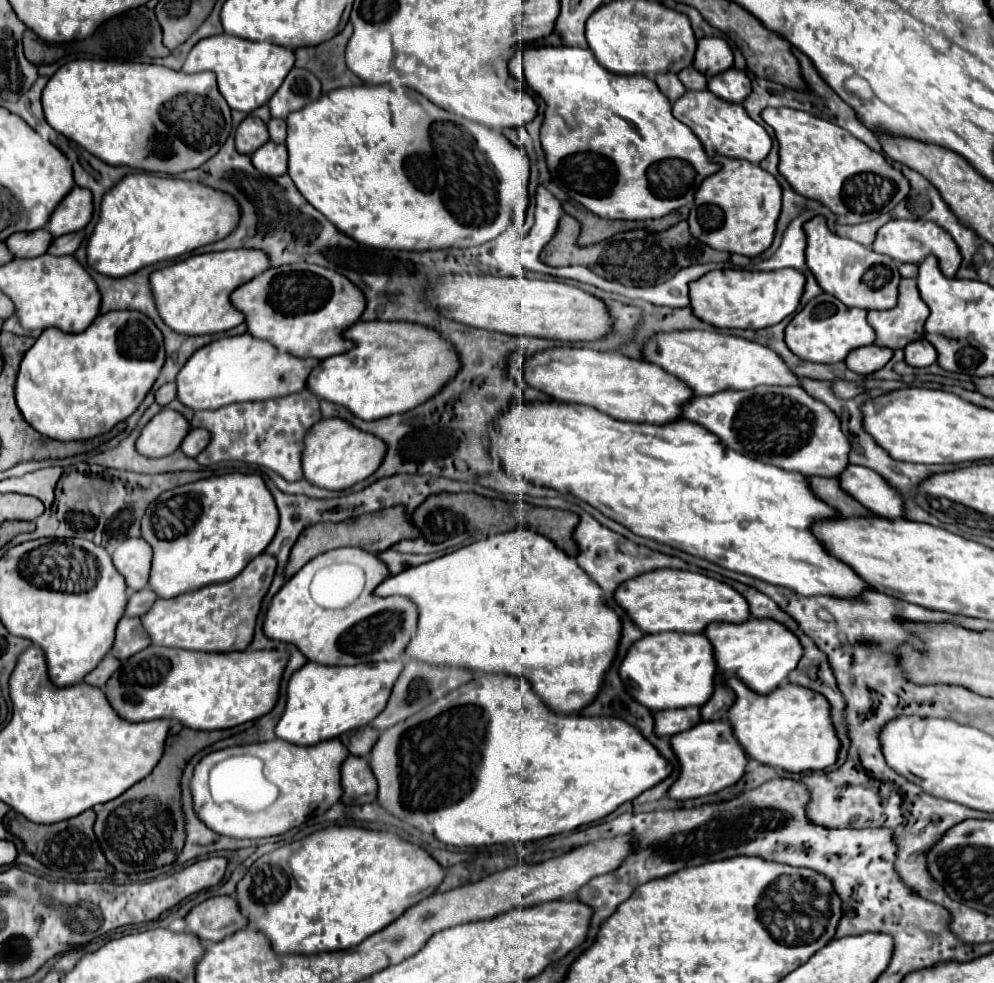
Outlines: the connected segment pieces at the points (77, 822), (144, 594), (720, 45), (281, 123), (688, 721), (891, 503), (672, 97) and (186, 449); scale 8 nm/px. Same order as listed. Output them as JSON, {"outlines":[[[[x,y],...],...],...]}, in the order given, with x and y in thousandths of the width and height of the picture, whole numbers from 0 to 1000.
{"outlines":[[[[13,824],[7,826],[3,832],[5,844],[9,844],[17,852],[21,852],[25,859],[25,865],[33,873],[43,877],[47,883],[63,885],[63,887],[88,887],[88,885],[106,885],[106,887],[110,885],[112,887],[112,881],[108,879],[108,875],[100,863],[100,857],[94,848],[94,836],[96,836],[94,824],[86,824],[84,828],[79,828],[75,832],[55,836],[55,838],[33,838],[33,836],[21,832],[19,828],[15,828]]],[[[144,598],[144,600],[140,600],[140,602],[134,602],[132,604],[132,608],[130,608],[130,612],[128,612],[128,619],[126,619],[126,627],[144,627],[152,616],[154,616],[154,612],[156,612],[156,602],[154,600],[148,600],[148,598]]],[[[705,39],[699,53],[697,67],[705,71],[711,79],[731,71],[737,67],[737,53],[735,47],[727,39]]],[[[273,120],[271,126],[271,138],[273,138],[273,144],[279,144],[279,146],[285,146],[287,144],[287,138],[289,138],[289,126],[287,122],[279,122],[279,120]]],[[[703,720],[667,722],[667,724],[659,724],[657,730],[659,730],[659,747],[669,753],[673,753],[677,747],[685,747],[685,745],[697,741],[705,732]]],[[[854,472],[844,484],[846,498],[858,505],[866,515],[876,519],[882,525],[906,527],[906,507],[904,503],[878,478],[862,472]]],[[[673,73],[673,75],[661,75],[659,77],[659,83],[661,83],[663,92],[673,100],[675,106],[689,96],[689,87],[681,79],[681,75],[677,75],[677,73]]],[[[192,435],[188,446],[182,450],[182,460],[190,466],[196,466],[208,452],[210,452],[210,446],[212,442],[206,437],[206,435]]]]}

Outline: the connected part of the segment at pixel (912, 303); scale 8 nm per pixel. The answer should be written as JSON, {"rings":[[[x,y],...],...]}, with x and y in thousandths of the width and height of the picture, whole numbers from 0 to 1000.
{"rings":[[[908,283],[904,289],[902,311],[872,317],[872,328],[882,340],[880,350],[902,356],[929,344],[929,330],[933,321],[935,313],[923,297],[923,287],[919,283]]]}

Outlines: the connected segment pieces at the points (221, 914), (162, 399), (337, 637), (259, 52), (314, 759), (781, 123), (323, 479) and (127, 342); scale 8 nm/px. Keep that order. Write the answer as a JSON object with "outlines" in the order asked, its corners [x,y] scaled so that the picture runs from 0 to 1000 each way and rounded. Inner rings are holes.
{"outlines":[[[[216,911],[198,920],[186,932],[188,948],[198,952],[202,958],[218,958],[242,946],[248,934],[238,924],[238,918],[230,911]]],[[[176,389],[164,391],[164,393],[156,399],[156,409],[158,409],[160,413],[168,413],[174,405],[176,405]]],[[[339,557],[321,564],[313,572],[309,572],[293,590],[289,590],[287,596],[275,606],[265,631],[265,643],[271,651],[295,655],[309,667],[309,671],[327,678],[357,678],[383,671],[401,671],[409,653],[415,647],[420,621],[415,612],[405,606],[375,606],[375,600],[389,586],[389,576],[377,564],[363,557]],[[341,572],[353,572],[363,576],[369,592],[365,604],[355,614],[343,621],[329,621],[315,612],[311,596],[319,580]]],[[[220,35],[220,37],[204,39],[192,49],[184,65],[184,73],[188,75],[206,73],[206,71],[216,73],[220,94],[224,96],[230,110],[251,116],[271,104],[271,100],[279,94],[279,90],[285,85],[287,77],[295,69],[295,63],[297,57],[295,51],[291,49],[283,49],[271,43],[253,43],[230,35]]],[[[277,751],[271,755],[261,755],[261,757],[251,757],[251,759],[234,759],[234,761],[226,761],[220,765],[212,765],[196,779],[196,785],[194,785],[194,791],[190,798],[192,810],[194,810],[194,824],[196,824],[198,832],[202,832],[202,836],[206,836],[206,840],[210,840],[214,846],[218,846],[222,850],[269,852],[269,850],[285,848],[297,840],[303,840],[313,826],[317,826],[317,824],[327,826],[343,812],[341,781],[349,769],[351,769],[351,763],[339,751],[321,755],[319,759],[309,759],[309,761],[295,759],[295,757],[289,757],[287,753]],[[238,767],[253,767],[253,769],[263,771],[267,777],[267,791],[281,802],[281,812],[263,826],[248,826],[234,818],[216,818],[210,808],[210,802],[208,802],[210,783],[218,775],[222,775],[230,769],[238,769]]],[[[770,110],[766,120],[780,132],[784,144],[784,177],[802,197],[830,208],[842,220],[844,228],[864,228],[876,224],[880,218],[896,216],[912,199],[914,185],[910,179],[886,157],[852,132],[846,132],[846,128],[798,110]],[[856,173],[868,173],[876,181],[868,181],[858,191]]],[[[329,425],[319,429],[307,442],[307,456],[303,462],[305,486],[321,496],[329,498],[347,498],[355,492],[373,484],[387,464],[387,452],[375,442],[367,442],[355,435],[351,429],[341,425]]],[[[122,315],[98,321],[94,330],[79,340],[65,340],[57,334],[47,334],[23,362],[15,405],[25,427],[43,444],[53,448],[88,448],[110,439],[118,429],[130,425],[144,409],[146,401],[158,387],[166,368],[164,342],[158,332],[142,317]]]]}

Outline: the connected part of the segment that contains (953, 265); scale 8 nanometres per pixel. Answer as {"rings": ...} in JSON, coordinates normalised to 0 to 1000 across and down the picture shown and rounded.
{"rings":[[[894,224],[890,230],[884,232],[882,242],[878,246],[878,254],[882,254],[882,258],[890,258],[902,267],[916,267],[916,269],[923,269],[931,260],[939,258],[945,264],[947,277],[955,283],[961,281],[961,277],[967,269],[967,258],[965,258],[961,244],[949,232],[945,232],[941,226],[933,226],[933,224]]]}

